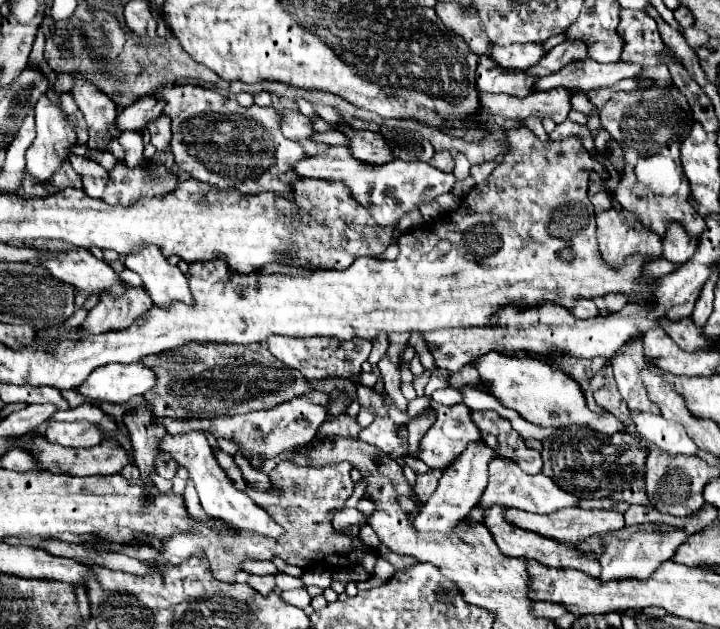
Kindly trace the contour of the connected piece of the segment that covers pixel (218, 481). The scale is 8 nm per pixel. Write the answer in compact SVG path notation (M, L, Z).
M201 432L177 434L177 436L165 434L165 438L161 438L161 452L173 454L173 458L177 458L177 462L189 470L189 478L195 482L201 506L203 506L203 510L209 516L221 518L225 522L231 522L237 528L253 530L253 532L259 532L259 534L271 536L271 538L277 538L277 536L283 534L283 528L279 524L275 524L271 520L271 516L261 506L257 506L245 492L241 492L241 490L237 490L233 486L233 480L227 478L227 474L217 464L217 460L213 456L213 450L211 450L205 434L201 434Z

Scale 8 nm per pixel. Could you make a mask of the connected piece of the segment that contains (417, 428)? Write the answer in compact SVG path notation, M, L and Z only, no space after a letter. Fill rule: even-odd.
M430 414L422 416L415 421L411 421L408 424L409 432L409 455L417 458L418 445L421 438L429 430L436 420L436 415Z

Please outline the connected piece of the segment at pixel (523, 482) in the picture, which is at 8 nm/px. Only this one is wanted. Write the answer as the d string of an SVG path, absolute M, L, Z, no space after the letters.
M495 456L491 462L489 462L489 484L479 500L479 504L471 510L471 522L483 522L483 512L493 506L493 504L503 504L503 506L509 506L509 508L521 508L521 510L527 510L527 512L541 512L541 514L549 514L549 512L555 512L555 510L561 510L561 508L569 508L569 506L577 506L579 498L561 490L549 476L545 474L525 474L521 472L521 468L509 460L509 458L501 458L501 456Z

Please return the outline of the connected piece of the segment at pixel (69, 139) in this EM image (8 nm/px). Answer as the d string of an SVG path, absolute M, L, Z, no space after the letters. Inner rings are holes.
M43 94L39 98L39 102L35 104L35 130L37 136L33 140L33 144L27 148L27 170L31 176L35 176L39 182L45 182L51 178L51 174L69 160L69 148L71 144L75 144L75 130L67 118L67 114L47 98L47 94Z

